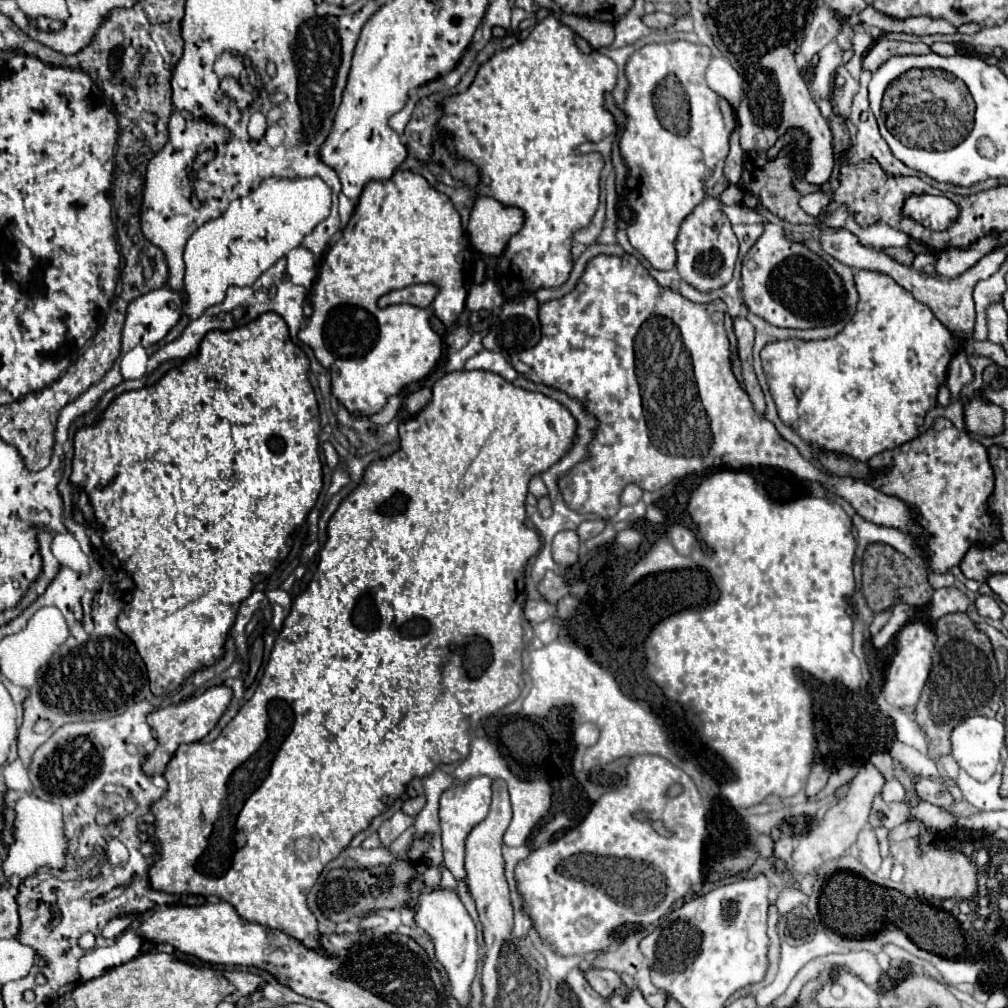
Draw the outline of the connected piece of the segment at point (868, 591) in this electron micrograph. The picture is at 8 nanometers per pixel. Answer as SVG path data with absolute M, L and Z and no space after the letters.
M872 544L866 548L862 558L862 594L866 604L878 614L896 604L896 596L902 596L902 602L914 608L922 608L930 602L934 588L928 582L928 566L914 564L910 558L906 558L902 552L884 546L884 544Z

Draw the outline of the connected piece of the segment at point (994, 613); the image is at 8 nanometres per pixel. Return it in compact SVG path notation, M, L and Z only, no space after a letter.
M978 596L976 606L978 606L978 612L980 612L982 616L988 616L988 618L992 618L992 620L1000 620L1000 618L1004 616L1004 612L1002 612L1000 606L998 606L998 602L996 602L994 598L990 598L990 596Z

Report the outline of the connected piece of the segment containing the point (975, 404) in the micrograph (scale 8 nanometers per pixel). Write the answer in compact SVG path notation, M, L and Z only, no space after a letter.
M974 396L966 404L966 428L978 436L998 436L1004 432L1004 410L994 404L986 404L980 396Z

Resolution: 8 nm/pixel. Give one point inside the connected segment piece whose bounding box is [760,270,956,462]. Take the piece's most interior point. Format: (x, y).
(867, 390)

